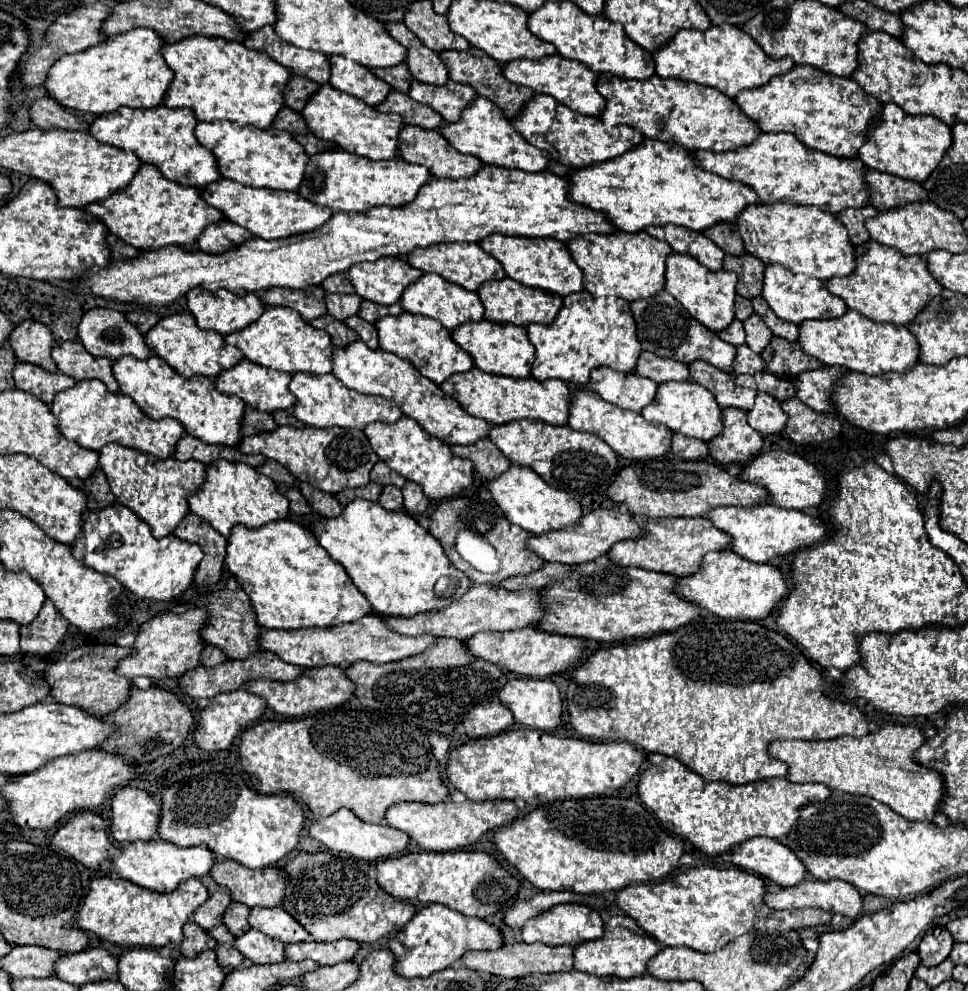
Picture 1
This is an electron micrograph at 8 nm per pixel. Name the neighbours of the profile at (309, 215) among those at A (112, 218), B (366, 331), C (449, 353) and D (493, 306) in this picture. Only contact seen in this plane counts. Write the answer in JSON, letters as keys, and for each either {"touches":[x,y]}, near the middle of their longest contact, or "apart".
{"A":{"touches":[211,205]},"B":"apart","C":"apart","D":"apart"}

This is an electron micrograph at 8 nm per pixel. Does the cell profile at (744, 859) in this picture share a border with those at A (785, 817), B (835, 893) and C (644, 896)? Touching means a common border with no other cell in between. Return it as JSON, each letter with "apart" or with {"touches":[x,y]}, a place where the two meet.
{"A":{"touches":[752,838]},"B":{"touches":[796,884]},"C":{"touches":[750,872]}}

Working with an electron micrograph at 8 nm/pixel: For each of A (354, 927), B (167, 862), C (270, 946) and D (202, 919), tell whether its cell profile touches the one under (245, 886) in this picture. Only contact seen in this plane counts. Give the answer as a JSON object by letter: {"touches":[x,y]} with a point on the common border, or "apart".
{"A":{"touches":[284,884]},"B":{"touches":[211,866]},"C":"apart","D":{"touches":[229,894]}}

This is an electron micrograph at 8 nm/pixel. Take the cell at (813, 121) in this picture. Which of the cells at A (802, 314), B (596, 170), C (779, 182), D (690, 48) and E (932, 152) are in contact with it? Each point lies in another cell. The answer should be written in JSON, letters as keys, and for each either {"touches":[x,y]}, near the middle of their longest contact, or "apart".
{"A":"apart","B":"apart","C":{"touches":[808,146]},"D":{"touches":[765,83]},"E":{"touches":[867,130]}}

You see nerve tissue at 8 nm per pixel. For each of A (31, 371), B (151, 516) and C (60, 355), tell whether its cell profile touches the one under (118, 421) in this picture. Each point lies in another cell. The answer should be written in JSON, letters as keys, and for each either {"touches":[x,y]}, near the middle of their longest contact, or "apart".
{"A":{"touches":[61,391]},"B":{"touches":[135,450]},"C":{"touches":[101,382]}}

